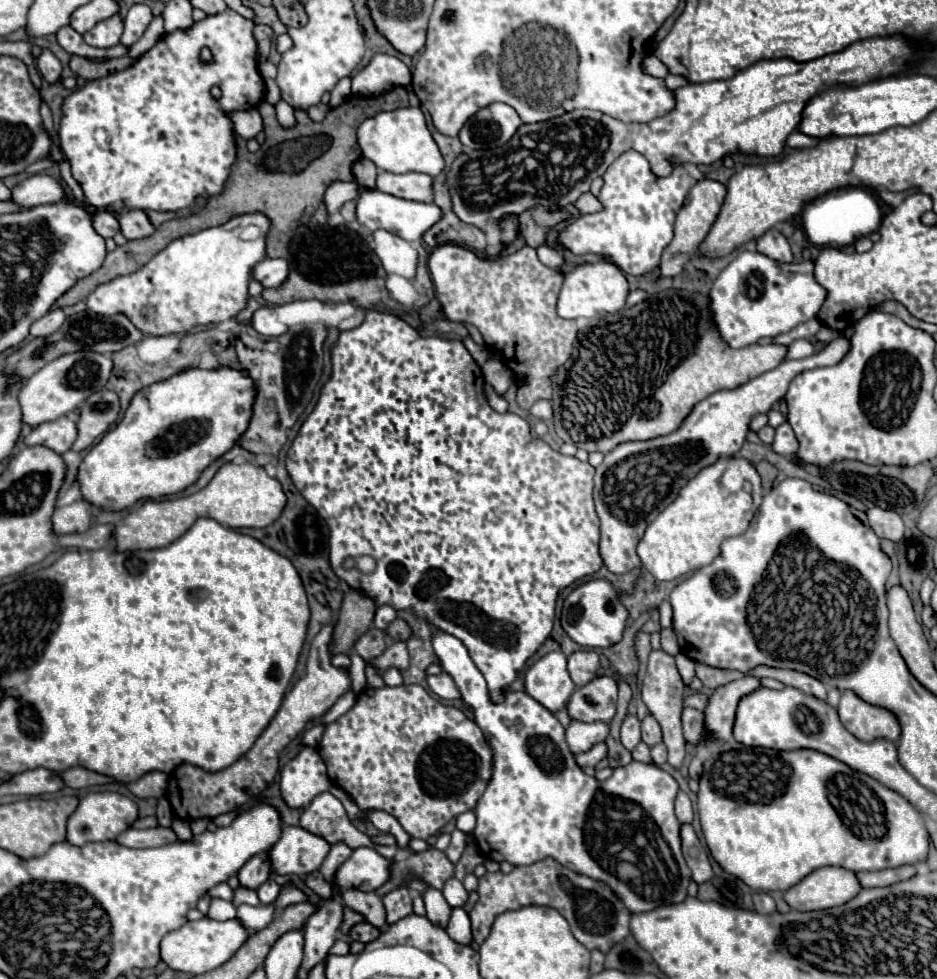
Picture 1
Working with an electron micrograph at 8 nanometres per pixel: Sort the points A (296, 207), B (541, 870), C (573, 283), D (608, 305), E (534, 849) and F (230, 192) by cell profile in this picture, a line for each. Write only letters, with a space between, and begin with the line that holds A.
A F
B
C D
E

